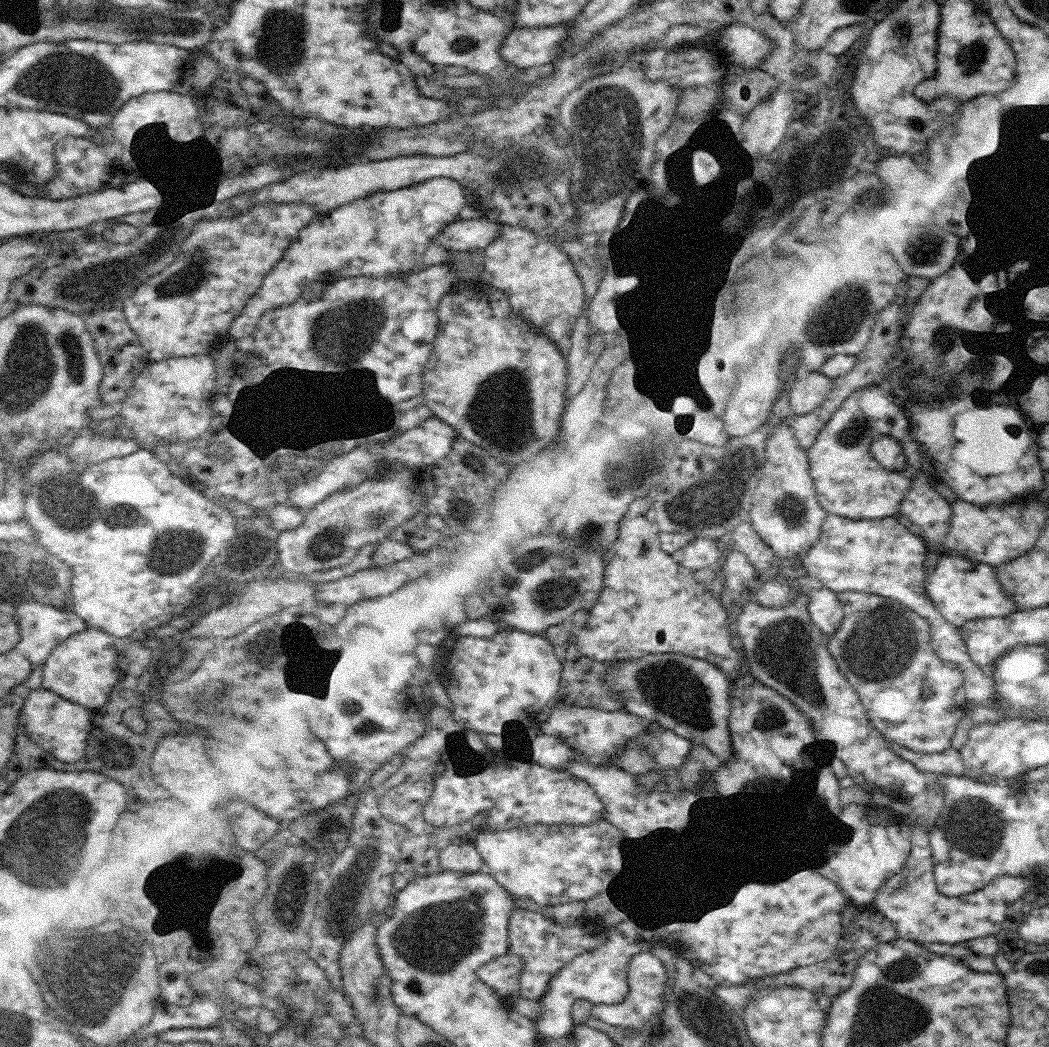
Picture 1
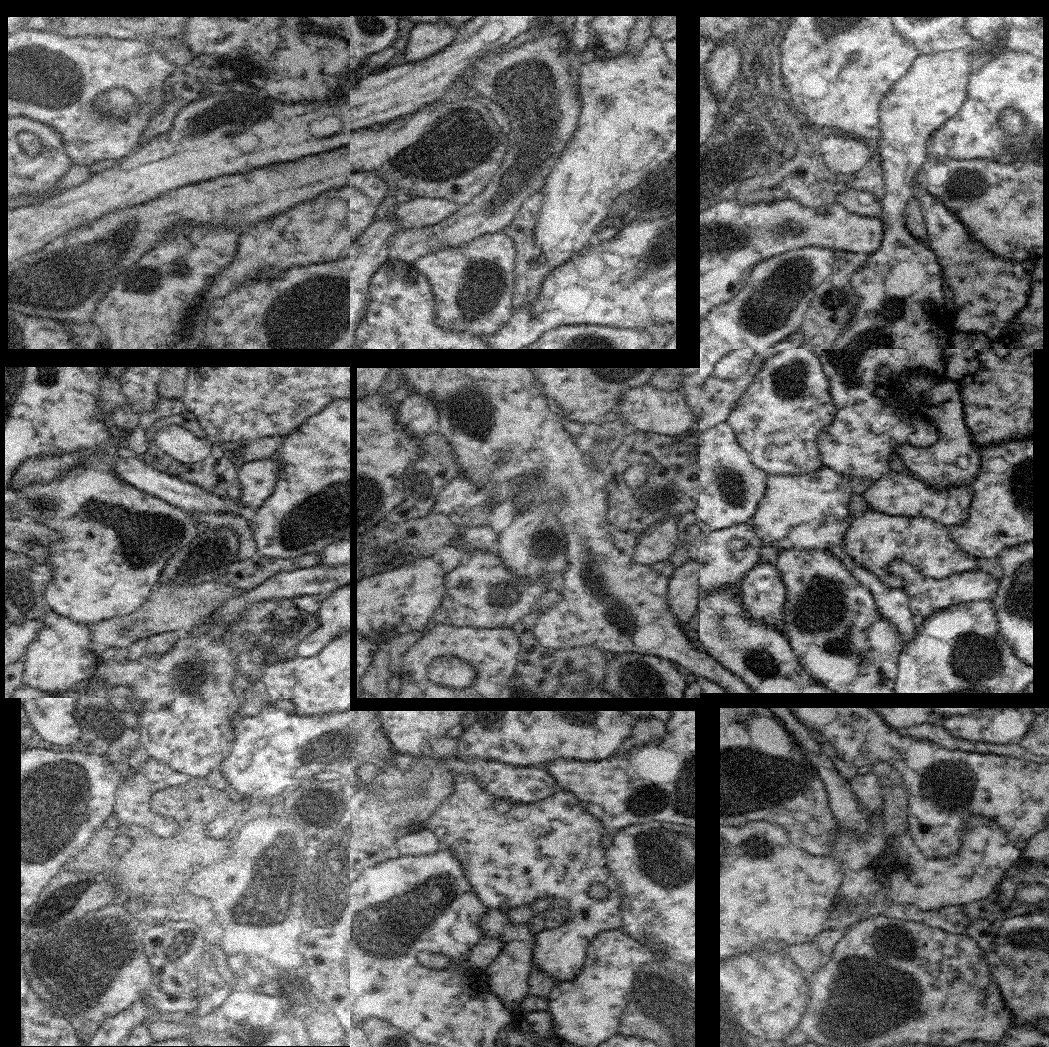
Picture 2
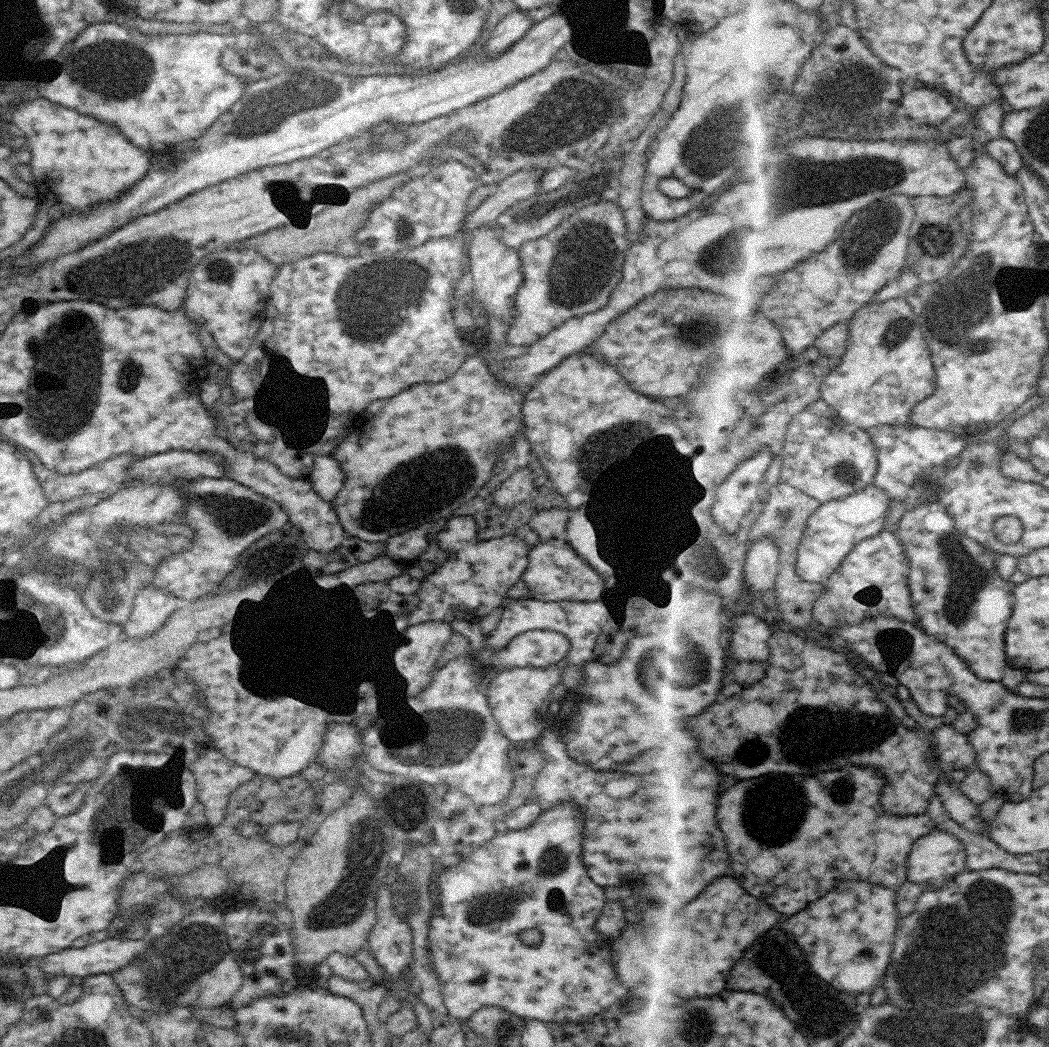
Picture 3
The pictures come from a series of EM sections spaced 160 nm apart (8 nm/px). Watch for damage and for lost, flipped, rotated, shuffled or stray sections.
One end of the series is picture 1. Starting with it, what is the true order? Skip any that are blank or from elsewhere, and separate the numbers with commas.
1, 2, 3

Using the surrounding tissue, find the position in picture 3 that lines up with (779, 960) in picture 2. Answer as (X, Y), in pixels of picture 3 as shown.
(868, 914)

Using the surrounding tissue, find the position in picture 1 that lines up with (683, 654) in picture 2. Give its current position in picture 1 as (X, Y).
(721, 664)

